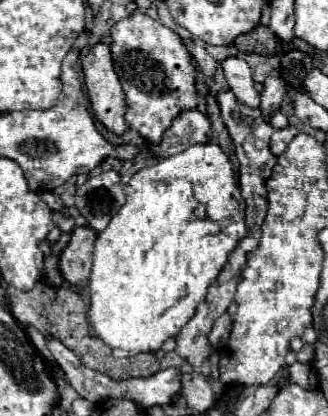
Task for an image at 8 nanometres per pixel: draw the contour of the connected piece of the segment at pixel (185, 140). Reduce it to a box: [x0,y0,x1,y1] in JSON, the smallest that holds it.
[148,110,212,158]

